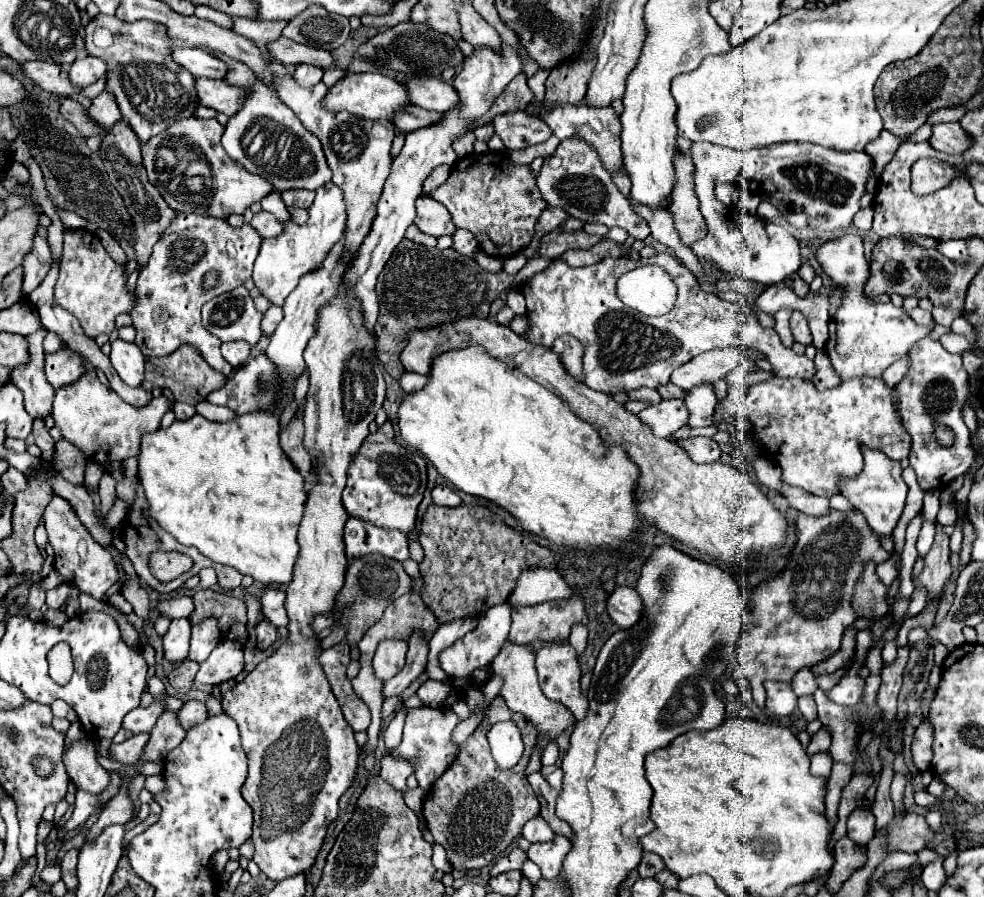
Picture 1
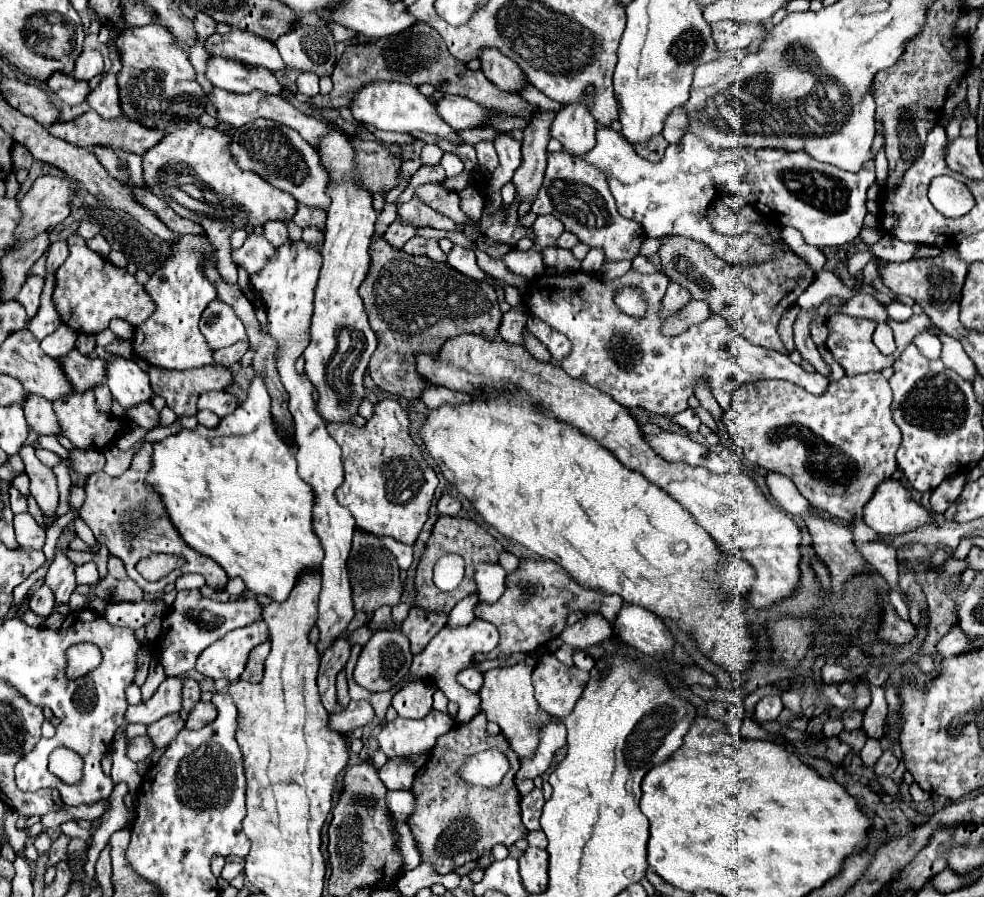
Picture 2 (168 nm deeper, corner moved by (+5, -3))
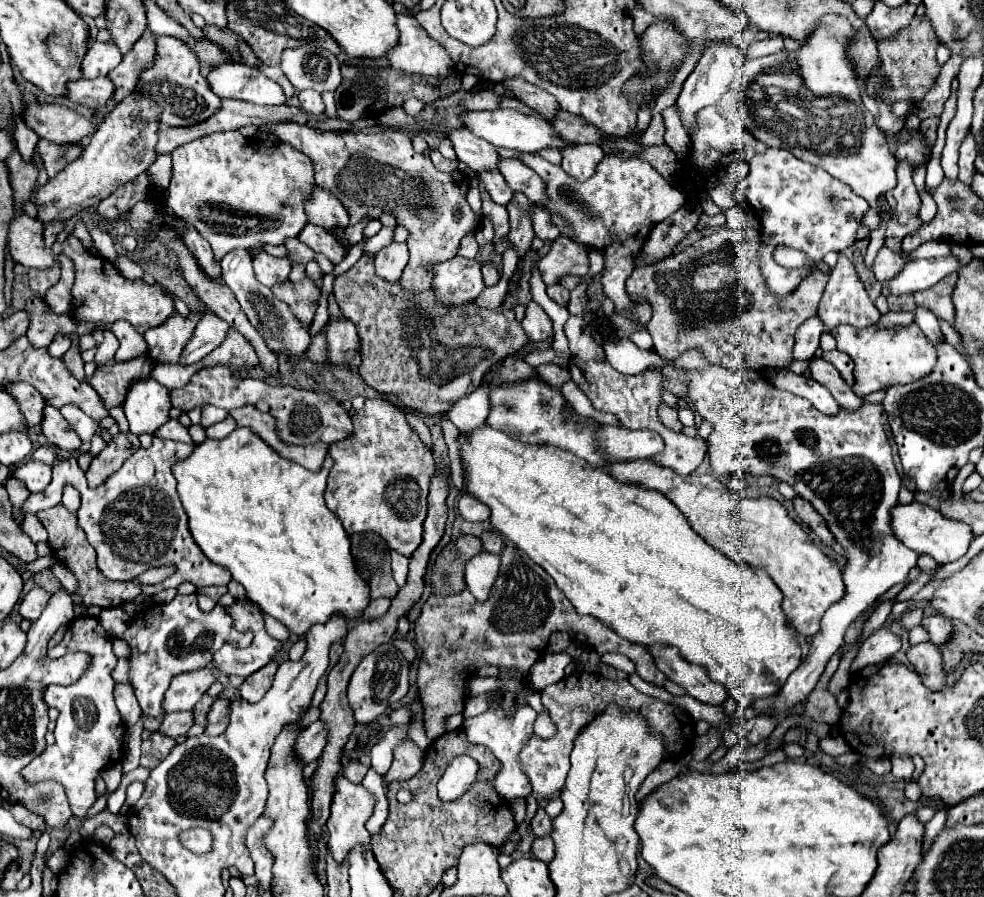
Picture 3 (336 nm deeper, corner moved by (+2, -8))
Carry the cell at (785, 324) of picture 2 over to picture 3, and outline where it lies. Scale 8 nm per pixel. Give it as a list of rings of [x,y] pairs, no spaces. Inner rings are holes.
[[[817,316],[801,324],[801,328],[797,328],[797,334],[795,334],[793,360],[809,360],[815,354],[815,350],[819,348],[821,334],[825,334],[825,324],[821,324]]]

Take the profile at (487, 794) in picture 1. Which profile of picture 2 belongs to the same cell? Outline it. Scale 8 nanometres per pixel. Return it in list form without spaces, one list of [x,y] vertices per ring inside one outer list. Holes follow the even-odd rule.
[[[480,711],[470,723],[458,723],[450,733],[442,735],[436,747],[430,751],[430,757],[424,767],[418,769],[412,793],[416,797],[416,811],[412,813],[408,825],[418,841],[418,849],[424,861],[430,861],[438,873],[454,873],[458,867],[468,863],[478,863],[486,851],[492,851],[494,845],[502,843],[506,847],[514,845],[526,835],[520,817],[520,793],[514,785],[520,761],[518,755],[510,749],[506,737],[486,733],[486,713]],[[488,747],[498,747],[506,753],[510,761],[510,771],[498,787],[482,787],[466,783],[458,771],[462,763]]]

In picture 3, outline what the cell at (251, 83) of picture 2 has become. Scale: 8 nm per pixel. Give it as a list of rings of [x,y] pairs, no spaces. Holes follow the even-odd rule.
[[[247,64],[217,66],[209,72],[207,80],[219,98],[245,100],[261,106],[285,104],[283,88]]]

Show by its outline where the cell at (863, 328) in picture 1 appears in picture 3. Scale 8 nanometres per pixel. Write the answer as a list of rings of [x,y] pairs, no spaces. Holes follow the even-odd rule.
[[[917,324],[895,330],[877,330],[875,326],[867,326],[863,330],[853,326],[837,326],[833,336],[837,340],[837,350],[849,354],[855,362],[853,390],[859,398],[893,384],[909,384],[913,380],[921,380],[935,368],[937,362],[933,344]]]

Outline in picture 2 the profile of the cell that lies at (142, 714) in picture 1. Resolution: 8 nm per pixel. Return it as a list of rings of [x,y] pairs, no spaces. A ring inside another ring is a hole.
[[[166,677],[162,681],[162,685],[156,689],[156,693],[148,701],[128,707],[126,721],[128,723],[152,725],[154,721],[162,719],[164,715],[180,711],[182,709],[180,689],[182,689],[182,679],[180,677]]]

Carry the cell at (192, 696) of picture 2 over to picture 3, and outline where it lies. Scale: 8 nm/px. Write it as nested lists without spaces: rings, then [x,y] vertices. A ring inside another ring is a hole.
[[[205,694],[203,696],[203,700],[195,706],[195,710],[193,710],[193,714],[195,714],[195,724],[199,724],[199,726],[207,726],[207,712],[211,710],[211,704],[213,704],[213,698],[209,696],[209,694]]]

